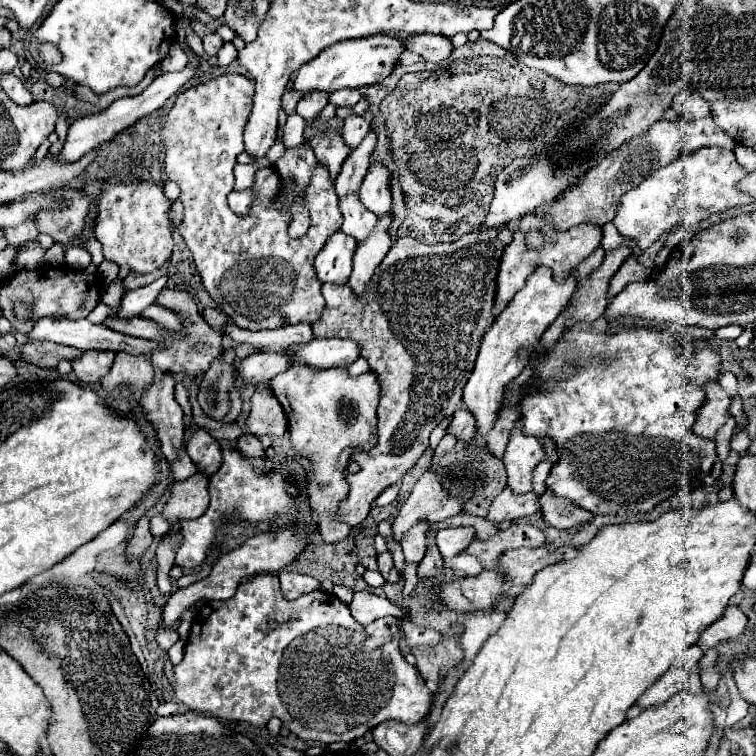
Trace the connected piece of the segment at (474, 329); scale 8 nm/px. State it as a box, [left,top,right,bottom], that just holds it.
[313,223,511,527]

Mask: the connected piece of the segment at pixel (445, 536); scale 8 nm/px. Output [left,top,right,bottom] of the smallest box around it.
[437,527,475,559]

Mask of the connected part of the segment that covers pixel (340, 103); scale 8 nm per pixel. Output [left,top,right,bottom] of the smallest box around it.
[331,89,361,107]

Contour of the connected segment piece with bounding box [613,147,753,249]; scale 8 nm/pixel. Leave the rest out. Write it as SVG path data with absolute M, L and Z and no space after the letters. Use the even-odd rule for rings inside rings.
M701 147L697 151L683 153L667 167L649 175L639 187L627 191L619 199L613 223L623 237L631 237L641 249L647 249L651 243L661 239L661 235L671 233L677 225L697 225L713 213L753 203L749 195L737 191L735 187L745 175L747 171L737 163L733 151L721 147Z

